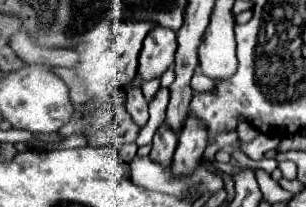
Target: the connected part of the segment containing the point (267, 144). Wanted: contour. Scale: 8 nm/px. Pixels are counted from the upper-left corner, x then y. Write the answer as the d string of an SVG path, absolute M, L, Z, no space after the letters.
M260 133L250 142L240 141L240 149L253 160L261 160L267 151L275 149L280 142L278 136L268 136Z

